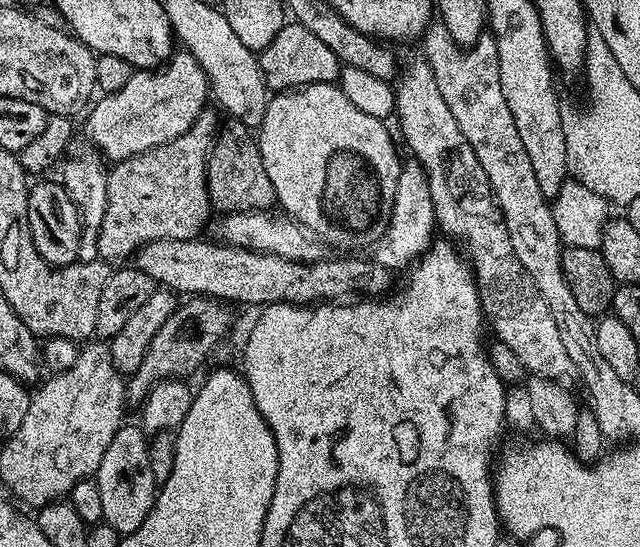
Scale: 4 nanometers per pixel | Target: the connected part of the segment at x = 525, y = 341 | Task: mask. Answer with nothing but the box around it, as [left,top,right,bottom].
[394,56,579,387]

